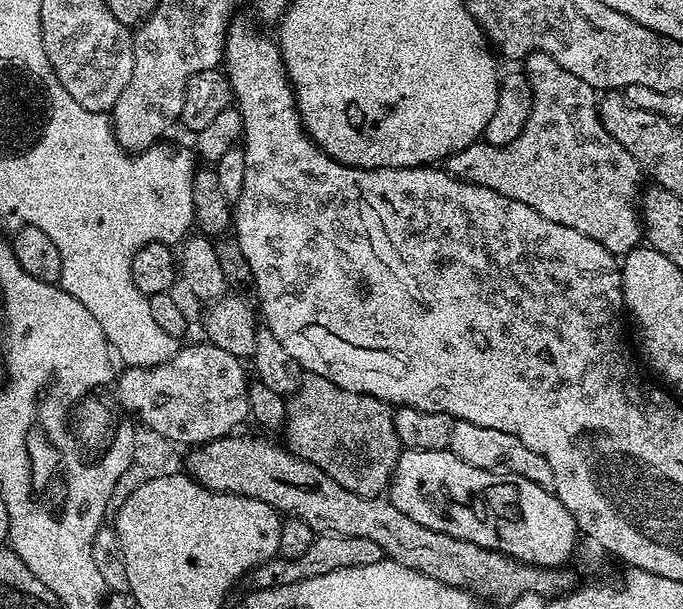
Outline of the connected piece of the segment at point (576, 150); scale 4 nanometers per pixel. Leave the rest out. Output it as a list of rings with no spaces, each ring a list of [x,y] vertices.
[[[533,52],[532,55],[528,56],[523,61],[522,71],[528,77],[532,87],[532,109],[530,110],[530,118],[526,118],[526,126],[522,130],[522,134],[518,134],[518,138],[514,138],[514,142],[510,142],[504,148],[492,148],[489,144],[483,142],[472,144],[466,150],[456,152],[448,157],[446,171],[451,176],[459,176],[462,180],[470,181],[471,184],[481,184],[498,194],[506,194],[506,198],[514,198],[514,202],[526,202],[526,206],[530,206],[530,210],[538,210],[538,214],[542,214],[542,218],[550,218],[550,222],[570,226],[570,230],[578,230],[578,234],[586,234],[586,238],[594,238],[594,242],[598,242],[613,256],[623,257],[625,253],[637,247],[642,240],[642,216],[638,211],[638,201],[642,196],[642,187],[640,188],[642,169],[640,163],[632,157],[630,150],[626,150],[622,146],[622,142],[618,142],[618,138],[614,138],[606,130],[606,126],[600,117],[597,89],[590,87],[582,78],[578,78],[578,74],[570,74],[570,70],[563,68],[556,59],[544,52]]]

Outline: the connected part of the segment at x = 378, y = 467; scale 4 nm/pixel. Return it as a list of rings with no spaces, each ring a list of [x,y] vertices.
[[[308,374],[301,379],[296,391],[291,393],[287,401],[287,421],[282,428],[282,435],[288,439],[288,451],[330,474],[330,478],[334,478],[338,486],[346,486],[346,490],[359,496],[383,497],[392,482],[402,451],[394,426],[395,417],[393,405],[387,404],[385,400],[379,400],[370,394],[351,392],[330,382],[330,378]]]

